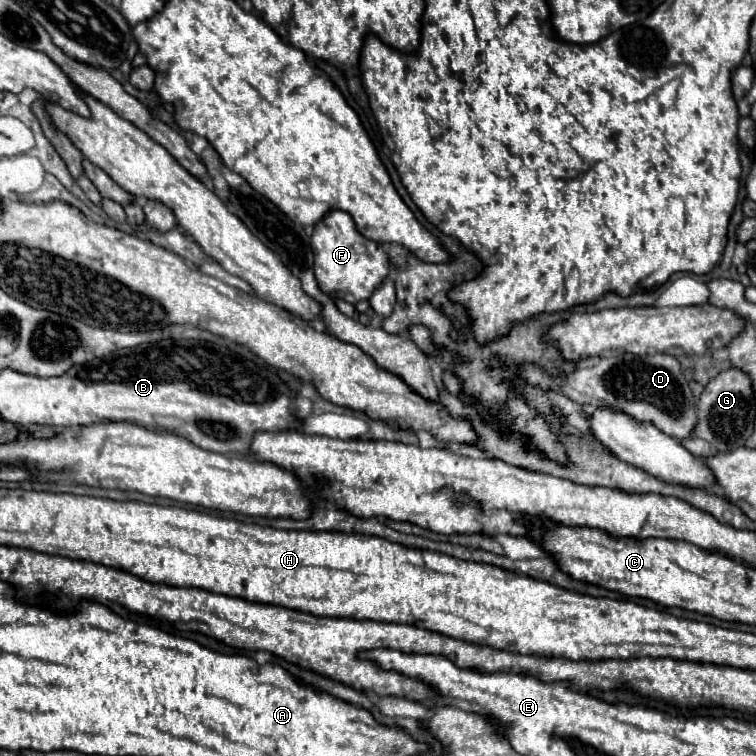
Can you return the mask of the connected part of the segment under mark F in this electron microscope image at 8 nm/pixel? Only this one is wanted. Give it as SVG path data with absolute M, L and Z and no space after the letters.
M331 211L321 223L317 223L313 227L311 245L315 255L315 277L321 291L327 295L337 297L341 293L349 293L357 301L367 301L377 289L377 283L389 275L391 261L387 251L379 247L379 243L359 235L351 215L345 211Z

